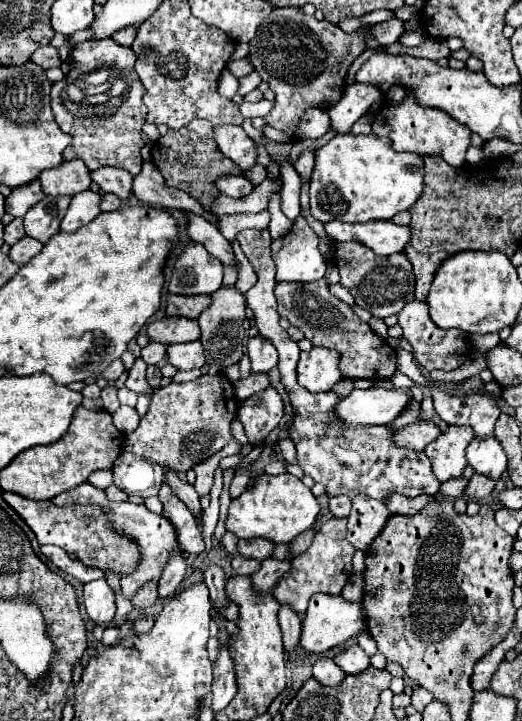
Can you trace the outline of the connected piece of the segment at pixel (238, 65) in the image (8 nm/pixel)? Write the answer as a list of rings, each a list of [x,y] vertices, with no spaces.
[[[238,59],[238,61],[228,63],[228,69],[230,69],[236,77],[244,77],[244,75],[248,75],[248,73],[254,71],[254,65],[250,63],[250,59]]]

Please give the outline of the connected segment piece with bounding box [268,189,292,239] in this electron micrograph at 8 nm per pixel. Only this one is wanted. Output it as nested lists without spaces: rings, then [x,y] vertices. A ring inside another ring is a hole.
[[[280,189],[276,193],[272,193],[270,203],[268,203],[268,211],[270,211],[270,217],[272,217],[270,227],[268,227],[270,237],[278,239],[278,237],[286,235],[290,231],[290,227],[292,227],[292,221],[280,211]]]

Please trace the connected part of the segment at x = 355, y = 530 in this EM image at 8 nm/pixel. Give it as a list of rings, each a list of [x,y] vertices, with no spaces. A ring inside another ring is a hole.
[[[358,495],[352,499],[352,511],[348,515],[348,541],[356,549],[368,549],[376,535],[384,529],[390,517],[388,507],[382,501]]]

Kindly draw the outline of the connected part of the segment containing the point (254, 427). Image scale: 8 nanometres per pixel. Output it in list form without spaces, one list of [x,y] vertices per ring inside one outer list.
[[[274,387],[246,399],[238,411],[238,419],[244,425],[244,433],[250,445],[260,445],[270,431],[280,423],[284,415],[282,397]]]

